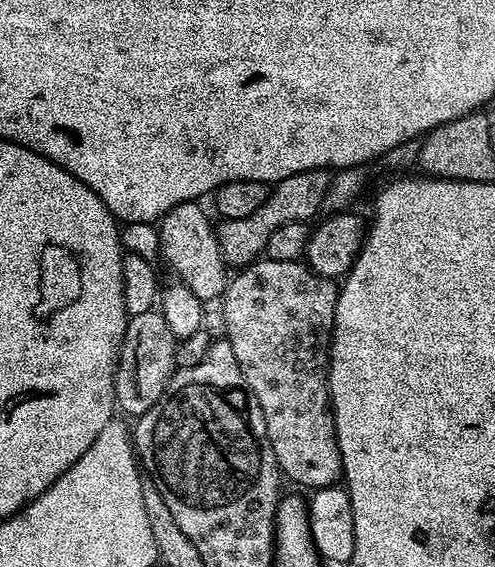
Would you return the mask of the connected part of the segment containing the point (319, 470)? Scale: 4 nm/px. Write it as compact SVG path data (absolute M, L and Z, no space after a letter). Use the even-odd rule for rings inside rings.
M256 259L250 265L240 268L239 273L230 278L223 291L221 306L223 305L223 325L227 328L225 340L233 347L233 355L237 355L237 363L241 367L241 375L257 403L261 407L261 415L265 415L265 431L269 435L269 443L273 447L275 461L279 464L280 474L299 485L304 485L307 491L324 489L327 485L334 485L342 478L343 460L339 454L339 444L335 434L335 415L331 412L331 390L327 387L329 372L329 358L331 355L331 334L335 328L335 304L339 298L336 282L324 280L318 273L313 272L302 260L298 261L269 261Z

